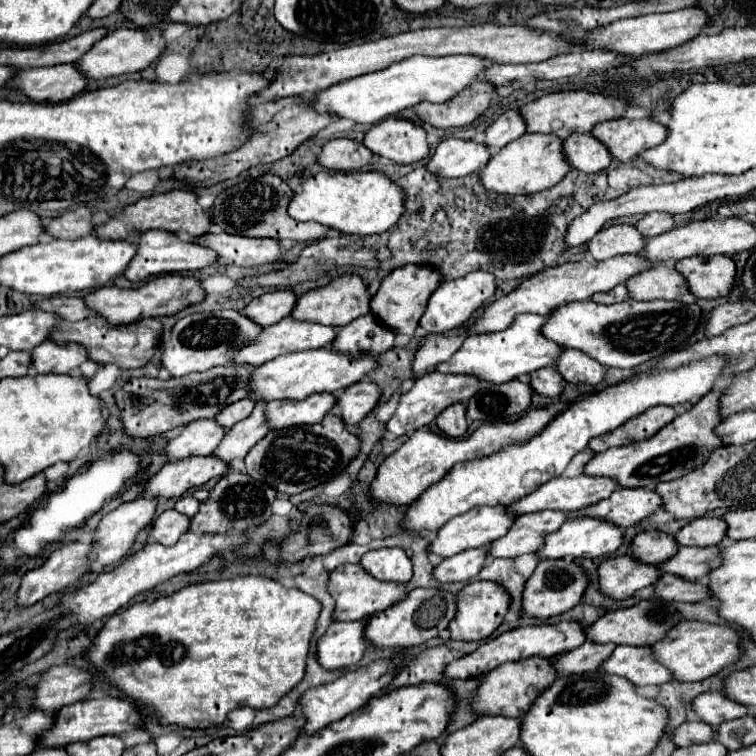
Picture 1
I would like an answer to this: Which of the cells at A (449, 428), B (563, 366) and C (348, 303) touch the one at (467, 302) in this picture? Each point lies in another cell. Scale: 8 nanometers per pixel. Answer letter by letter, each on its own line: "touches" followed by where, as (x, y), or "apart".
A: apart
B: apart
C: apart

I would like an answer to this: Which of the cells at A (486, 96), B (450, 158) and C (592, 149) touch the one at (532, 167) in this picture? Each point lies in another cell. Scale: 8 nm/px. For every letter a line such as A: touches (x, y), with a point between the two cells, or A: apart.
A: apart
B: touches (485, 163)
C: touches (564, 156)

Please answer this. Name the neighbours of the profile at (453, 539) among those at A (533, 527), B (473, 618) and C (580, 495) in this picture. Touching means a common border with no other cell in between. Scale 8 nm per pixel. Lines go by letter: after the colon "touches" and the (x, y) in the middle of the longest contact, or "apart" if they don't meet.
A: touches (505, 533)
B: apart
C: touches (511, 511)

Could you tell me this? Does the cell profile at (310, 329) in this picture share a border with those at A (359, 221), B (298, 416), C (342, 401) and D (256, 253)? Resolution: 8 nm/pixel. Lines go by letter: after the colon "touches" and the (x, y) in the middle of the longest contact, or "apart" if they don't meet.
A: apart
B: apart
C: apart
D: apart

